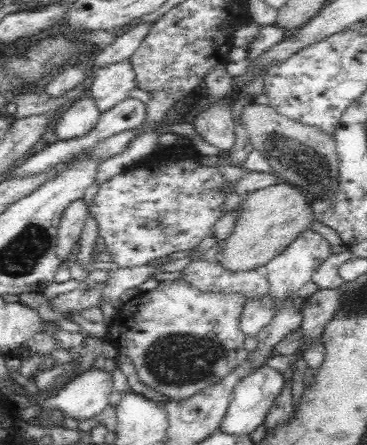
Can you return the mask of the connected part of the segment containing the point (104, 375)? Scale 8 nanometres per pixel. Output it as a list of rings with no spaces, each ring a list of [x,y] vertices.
[[[93,367],[83,370],[79,375],[67,381],[55,397],[47,399],[43,403],[43,408],[58,408],[59,411],[65,413],[65,417],[77,419],[78,422],[99,415],[103,409],[110,405],[109,396],[114,390],[113,375],[111,375],[110,368],[105,370]]]

